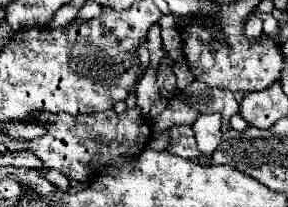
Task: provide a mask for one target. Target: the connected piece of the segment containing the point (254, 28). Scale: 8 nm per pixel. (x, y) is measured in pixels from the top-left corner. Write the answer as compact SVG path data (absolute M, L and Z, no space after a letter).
M249 17L245 27L243 27L243 33L249 37L249 39L257 39L261 37L263 33L263 21L259 17Z

